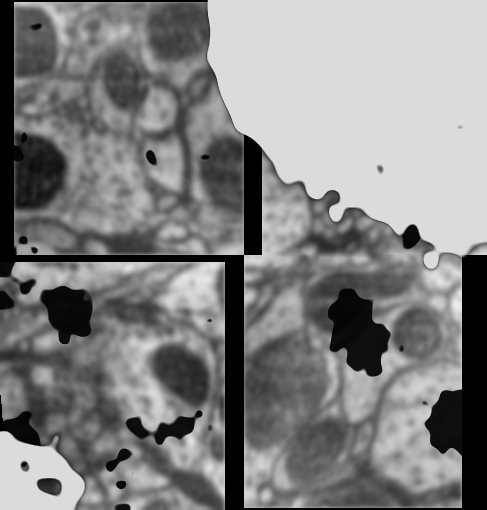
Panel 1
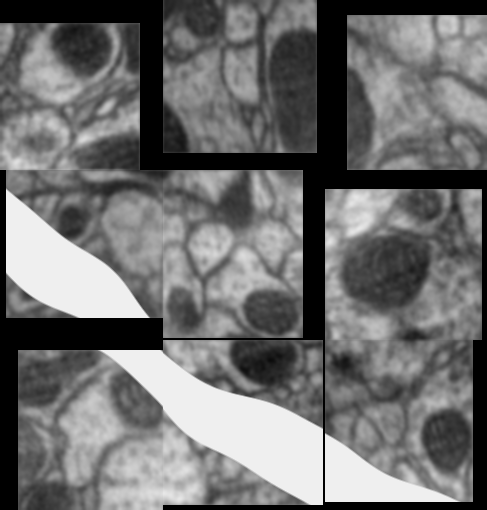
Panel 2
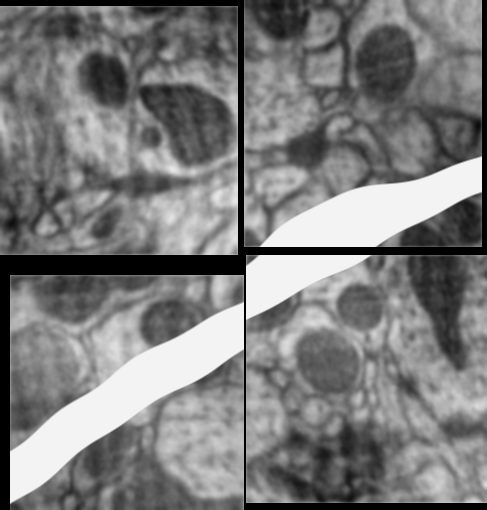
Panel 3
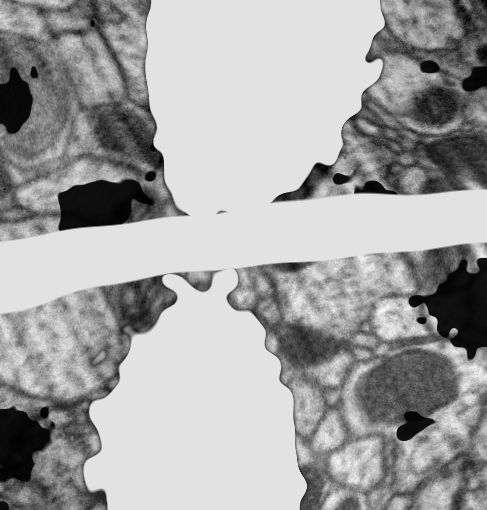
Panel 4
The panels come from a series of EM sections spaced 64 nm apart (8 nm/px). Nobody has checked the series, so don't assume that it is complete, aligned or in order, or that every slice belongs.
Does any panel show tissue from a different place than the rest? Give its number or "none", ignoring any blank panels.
none

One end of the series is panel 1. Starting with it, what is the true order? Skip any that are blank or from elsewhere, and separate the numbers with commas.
1, 3, 2, 4

